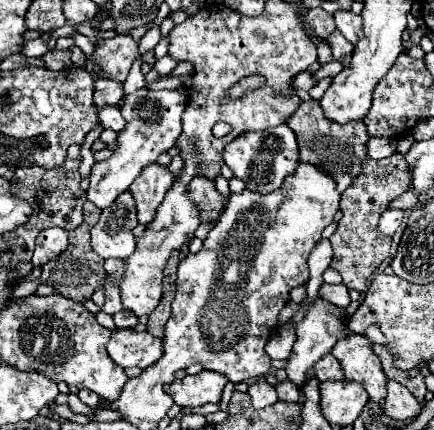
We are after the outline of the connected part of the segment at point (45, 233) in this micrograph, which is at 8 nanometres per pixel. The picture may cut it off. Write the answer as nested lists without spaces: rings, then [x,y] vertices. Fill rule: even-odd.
[[[44,228],[36,238],[36,250],[32,256],[34,266],[42,266],[52,258],[58,258],[68,248],[68,232],[64,228]]]

